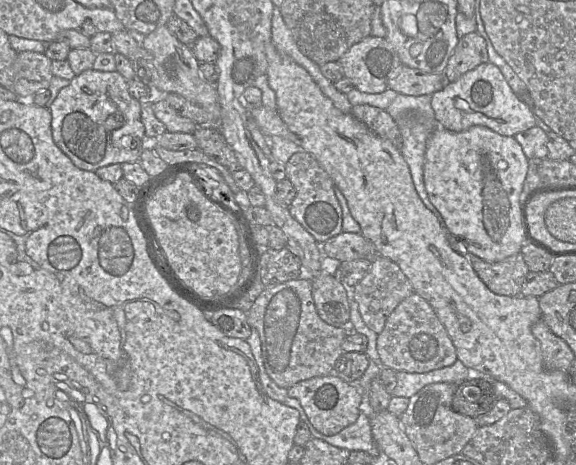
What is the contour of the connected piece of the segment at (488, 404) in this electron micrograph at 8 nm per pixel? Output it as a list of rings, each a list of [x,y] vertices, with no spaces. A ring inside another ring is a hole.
[[[469,379],[456,386],[451,408],[473,419],[487,414],[497,402],[493,386],[485,379]]]

